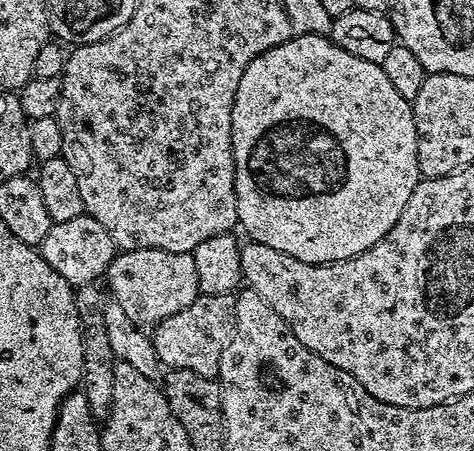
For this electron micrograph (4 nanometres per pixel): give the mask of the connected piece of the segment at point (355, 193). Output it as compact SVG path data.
M307 34L286 40L286 44L278 44L278 48L270 48L250 60L246 72L242 72L242 80L238 83L238 92L234 96L232 155L236 221L239 229L244 229L251 241L267 244L269 248L274 248L274 252L286 252L286 256L294 256L294 260L314 264L341 262L378 244L378 240L382 240L382 236L386 236L386 232L390 232L390 228L398 224L398 216L402 216L402 208L406 208L410 192L414 192L416 185L422 181L418 168L418 132L414 128L411 102L402 100L402 95L390 85L390 79L386 72L382 72L378 62L361 60L359 56L350 56L350 52L342 52L342 48L333 44L331 37L323 34Z

